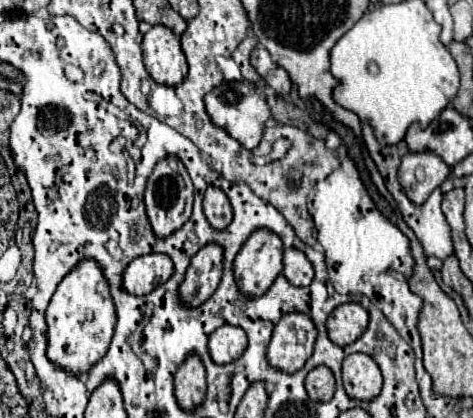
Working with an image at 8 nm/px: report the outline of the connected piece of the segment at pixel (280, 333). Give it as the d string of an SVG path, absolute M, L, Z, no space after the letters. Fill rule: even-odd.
M286 314L274 328L268 346L268 364L286 374L298 372L312 356L316 328L306 314Z

